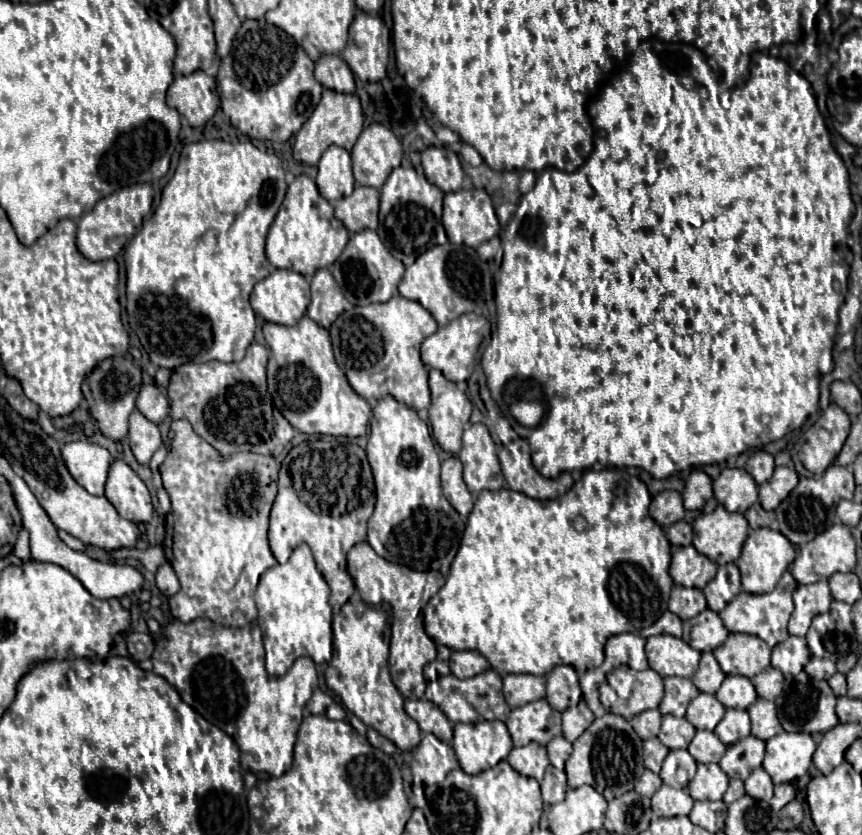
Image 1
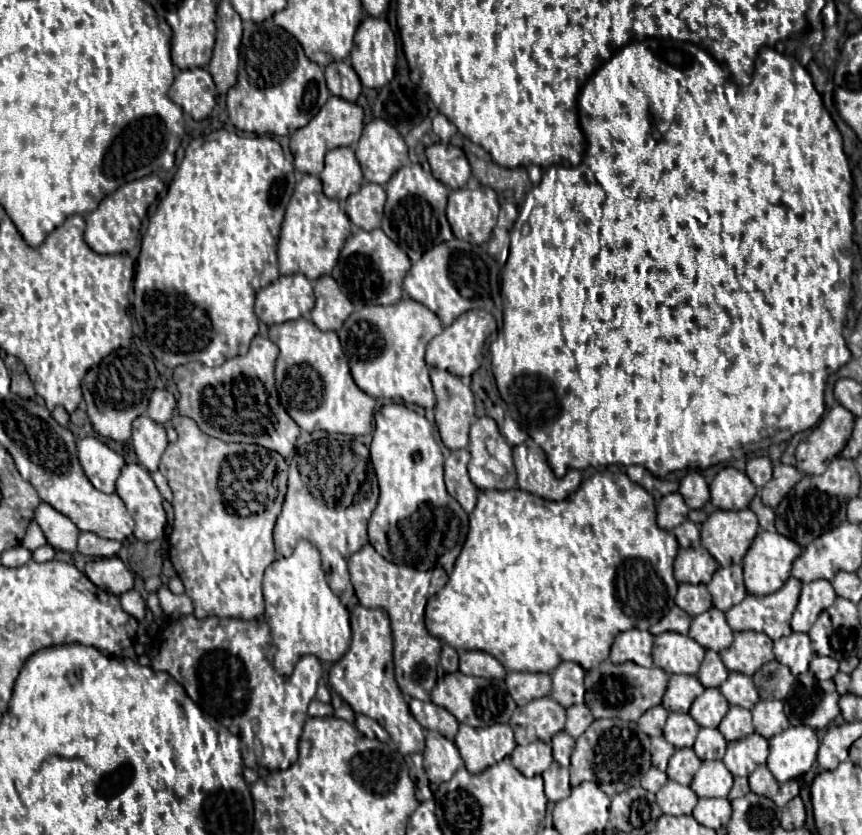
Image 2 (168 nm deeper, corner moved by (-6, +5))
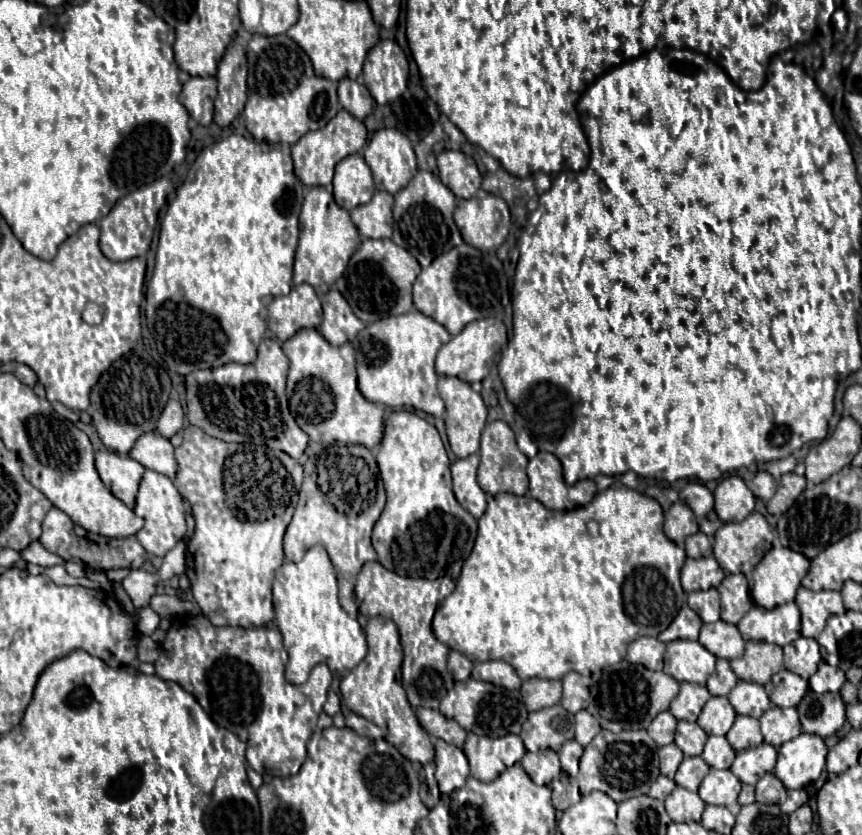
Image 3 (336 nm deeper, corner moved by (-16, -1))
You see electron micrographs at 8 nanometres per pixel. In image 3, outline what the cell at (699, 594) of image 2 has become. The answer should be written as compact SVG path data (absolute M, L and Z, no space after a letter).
M717 588L690 593L688 605L700 615L700 619L704 623L714 623L714 621L720 620L720 594Z

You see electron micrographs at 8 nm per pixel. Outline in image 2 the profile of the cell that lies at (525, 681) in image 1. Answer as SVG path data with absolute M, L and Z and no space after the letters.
M508 671L506 673L506 685L516 701L518 707L524 707L530 703L530 699L538 699L542 695L550 693L552 679L548 673L520 673L520 671Z

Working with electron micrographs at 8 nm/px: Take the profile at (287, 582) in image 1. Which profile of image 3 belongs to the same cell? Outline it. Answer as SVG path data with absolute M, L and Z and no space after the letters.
M316 545L310 547L302 561L292 563L286 561L278 571L272 586L273 606L275 612L275 623L284 637L284 647L288 652L288 663L286 663L286 680L294 685L302 685L312 667L318 663L326 663L330 671L352 671L364 657L366 657L366 635L356 619L350 619L350 615L340 607L338 603L338 587L336 587L336 575L334 567L330 563L330 557L324 547Z

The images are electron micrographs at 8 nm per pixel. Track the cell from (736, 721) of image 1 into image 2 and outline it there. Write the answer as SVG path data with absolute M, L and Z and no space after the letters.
M730 705L726 717L720 723L720 733L726 737L726 741L738 741L742 737L748 737L754 733L752 727L752 713L744 707Z

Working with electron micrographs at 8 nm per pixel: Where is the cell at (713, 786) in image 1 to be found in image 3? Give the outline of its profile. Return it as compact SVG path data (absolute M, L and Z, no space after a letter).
M710 769L700 783L698 795L710 805L734 805L740 793L740 781L730 769Z

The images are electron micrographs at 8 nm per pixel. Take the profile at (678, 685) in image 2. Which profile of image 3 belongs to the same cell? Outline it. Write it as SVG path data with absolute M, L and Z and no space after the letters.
M680 683L680 693L678 697L672 701L670 705L670 713L676 719L684 719L684 721L696 721L702 707L706 705L706 701L712 695L708 693L706 687L702 685L694 685L694 683Z

